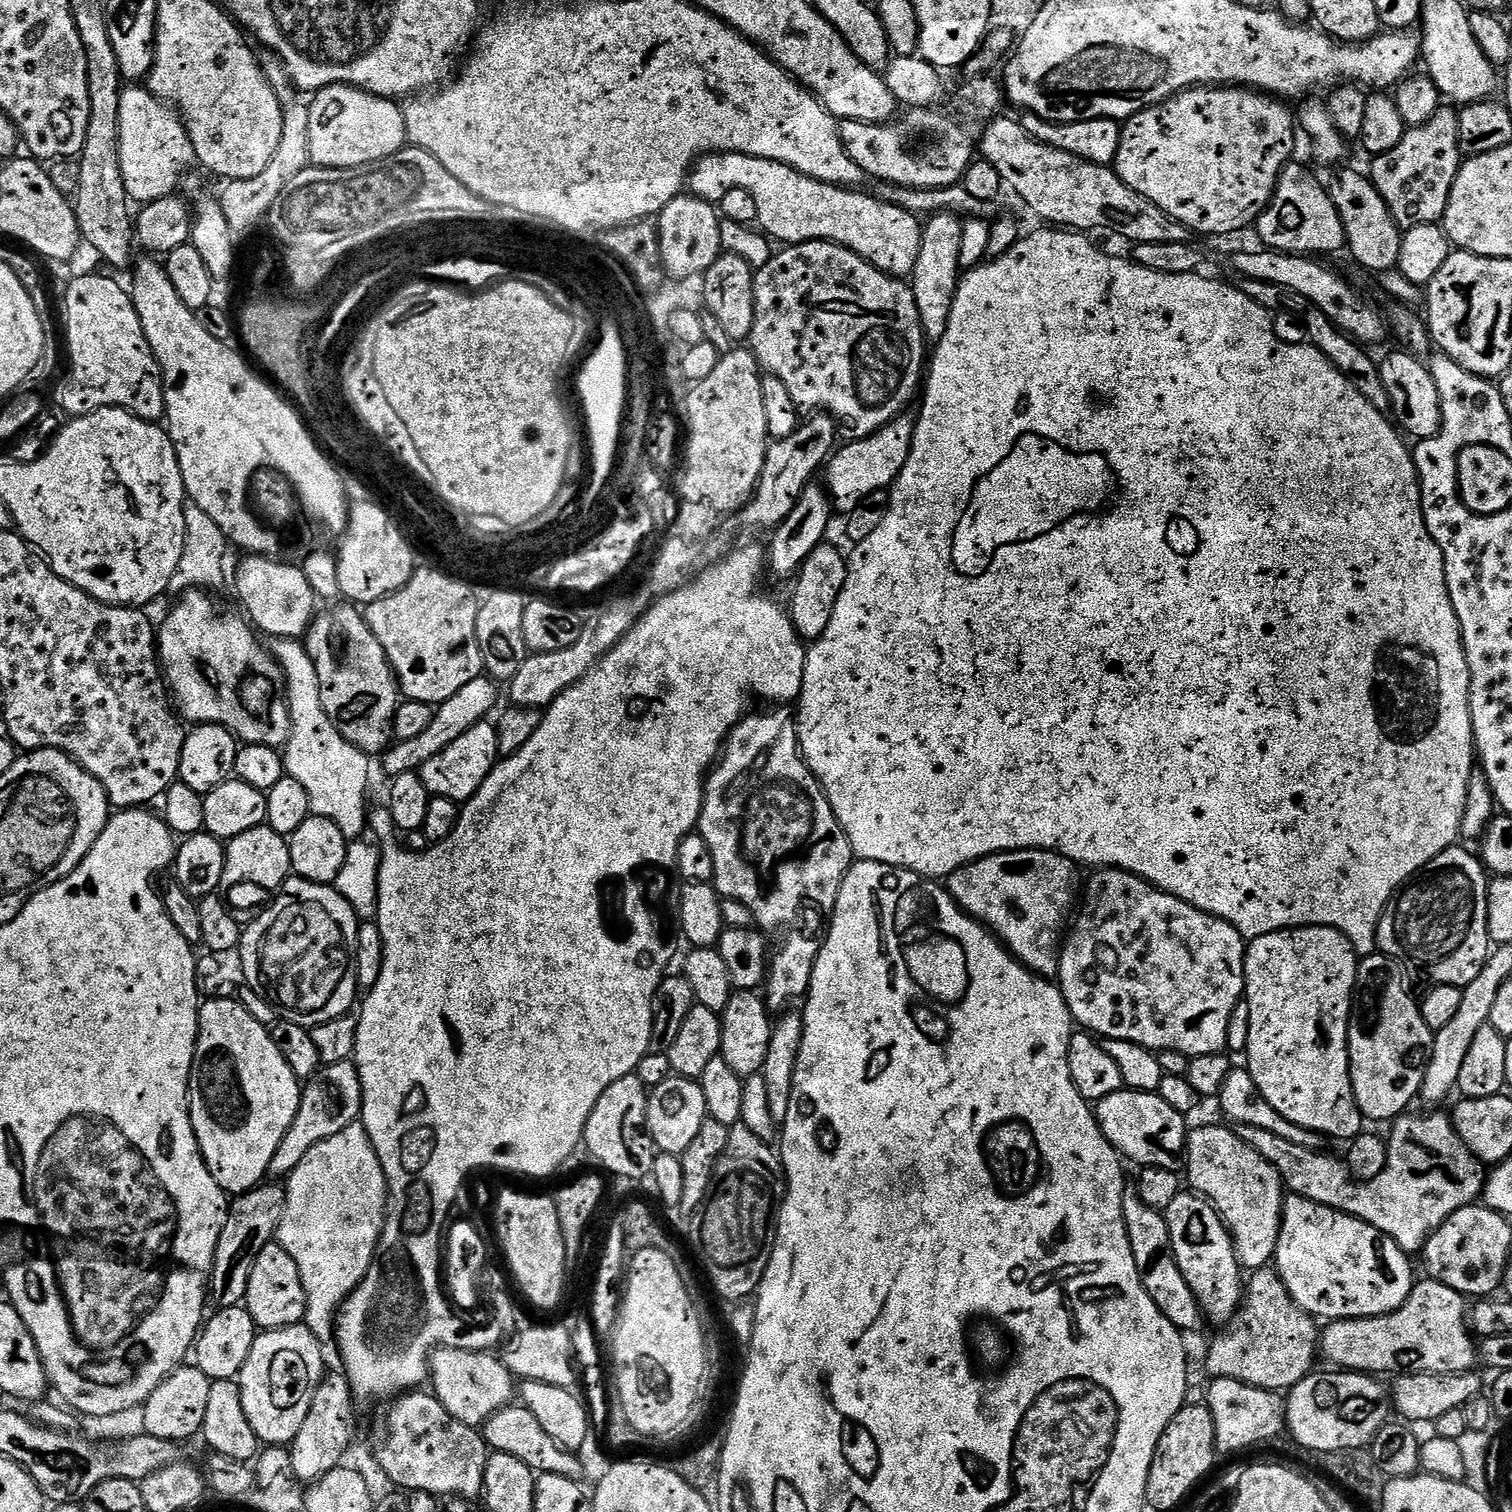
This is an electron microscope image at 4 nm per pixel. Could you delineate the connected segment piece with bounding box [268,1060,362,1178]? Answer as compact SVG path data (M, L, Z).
M343 1060L337 1064L321 1067L320 1071L303 1085L300 1093L298 1114L286 1130L286 1138L282 1138L282 1146L278 1146L278 1154L268 1167L268 1176L272 1178L286 1178L306 1158L306 1154L318 1142L331 1138L346 1130L346 1126L357 1123L360 1119L362 1106L362 1082L358 1078L358 1070L352 1060Z

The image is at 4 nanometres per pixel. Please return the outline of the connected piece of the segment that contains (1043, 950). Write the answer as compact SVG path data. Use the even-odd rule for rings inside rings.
M1019 848L1016 852L996 852L992 856L984 856L981 860L975 860L973 864L967 864L966 867L958 869L953 876L947 877L946 887L949 894L960 905L960 909L963 912L967 912L968 915L973 916L979 924L984 925L1013 956L1016 957L1020 963L1025 964L1031 972L1035 972L1037 976L1043 976L1045 978L1052 978L1060 971L1060 950L1062 947L1062 932L1060 936L1060 927L1064 924L1064 919L1069 916L1073 911L1072 899L1077 899L1078 896L1078 884L1076 888L1076 872L1071 860L1067 860L1065 856L1059 856L1057 852L1047 852L1041 848Z

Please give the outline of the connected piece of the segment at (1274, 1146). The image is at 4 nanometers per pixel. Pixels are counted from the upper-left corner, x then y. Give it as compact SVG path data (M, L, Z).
M1440 1110L1429 1112L1432 1112L1429 1116L1405 1114L1399 1117L1391 1125L1393 1128L1392 1136L1390 1135L1388 1161L1382 1174L1378 1174L1378 1178L1359 1182L1349 1175L1345 1161L1341 1157L1339 1160L1336 1156L1327 1156L1327 1151L1298 1146L1298 1142L1286 1142L1286 1138L1281 1138L1278 1134L1270 1134L1270 1130L1258 1130L1254 1126L1237 1124L1234 1130L1238 1138L1242 1138L1242 1142L1258 1150L1258 1154L1262 1154L1262 1158L1266 1158L1266 1162L1274 1166L1274 1170L1284 1182L1285 1189L1291 1195L1301 1196L1310 1202L1318 1202L1322 1206L1330 1206L1334 1210L1344 1212L1347 1216L1358 1218L1374 1226L1374 1230L1394 1238L1394 1242L1403 1252L1415 1254L1423 1249L1430 1234L1438 1230L1438 1226L1442 1226L1442 1222L1446 1222L1446 1218L1450 1218L1454 1210L1464 1208L1467 1204L1477 1203L1481 1199L1486 1179L1486 1172L1480 1161L1472 1155L1472 1151L1464 1145L1462 1138L1456 1133L1456 1125L1453 1124L1451 1115L1444 1113L1443 1116Z

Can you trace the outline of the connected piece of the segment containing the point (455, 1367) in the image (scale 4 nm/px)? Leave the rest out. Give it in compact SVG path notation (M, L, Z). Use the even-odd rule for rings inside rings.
M438 1348L430 1357L431 1391L446 1406L446 1410L458 1422L479 1429L495 1412L513 1403L512 1383L514 1377L503 1359L496 1360L491 1351L463 1352L457 1348Z

